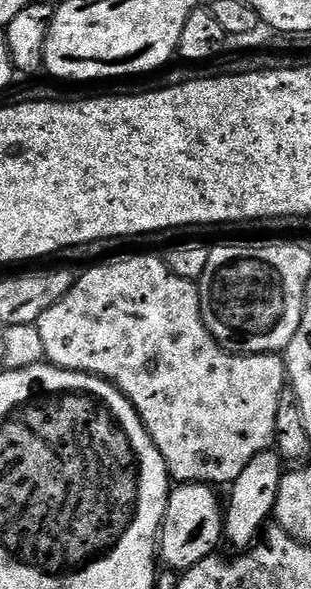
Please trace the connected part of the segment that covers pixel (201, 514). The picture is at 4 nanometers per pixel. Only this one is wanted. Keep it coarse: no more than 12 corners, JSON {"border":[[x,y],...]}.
{"border":[[176,484],[157,553],[179,573],[212,556],[225,513],[212,486]]}

